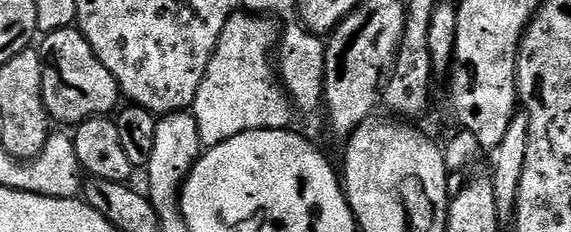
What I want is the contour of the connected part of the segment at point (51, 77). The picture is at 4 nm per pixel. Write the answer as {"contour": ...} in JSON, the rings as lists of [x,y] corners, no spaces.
{"contour":[[[75,26],[49,31],[43,36],[44,44],[38,47],[44,61],[44,104],[49,116],[60,123],[79,125],[87,119],[108,117],[121,102],[120,87],[116,79],[98,61],[90,41]]]}

